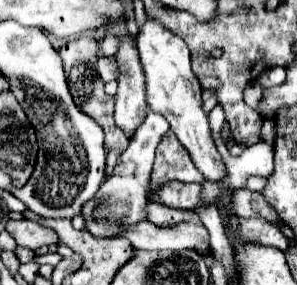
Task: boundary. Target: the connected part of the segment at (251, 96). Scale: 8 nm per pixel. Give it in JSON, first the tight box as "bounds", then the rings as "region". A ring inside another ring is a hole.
{"bounds":[244,82,262,108],"region":[[[250,82],[246,88],[244,88],[244,102],[250,106],[250,108],[256,108],[258,106],[258,100],[262,100],[262,86],[258,82]]]}

